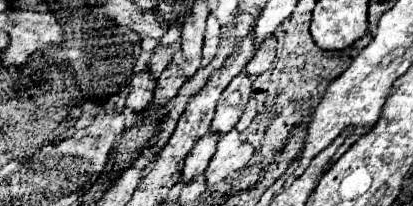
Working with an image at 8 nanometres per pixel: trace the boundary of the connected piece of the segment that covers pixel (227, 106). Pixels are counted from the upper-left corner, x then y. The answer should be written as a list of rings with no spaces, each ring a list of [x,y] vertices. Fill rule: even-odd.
[[[241,71],[223,91],[211,127],[221,135],[231,131],[237,125],[249,97],[251,97],[251,79],[245,71]]]

